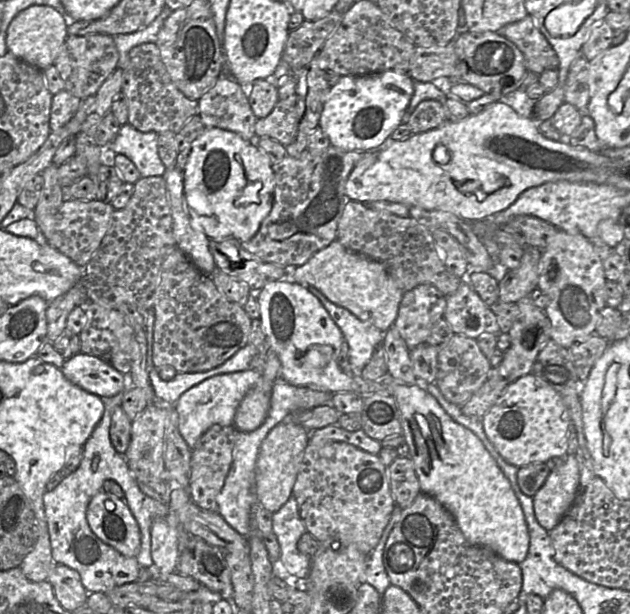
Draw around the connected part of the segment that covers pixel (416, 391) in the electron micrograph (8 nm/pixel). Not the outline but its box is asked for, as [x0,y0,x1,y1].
[393,381,529,565]

